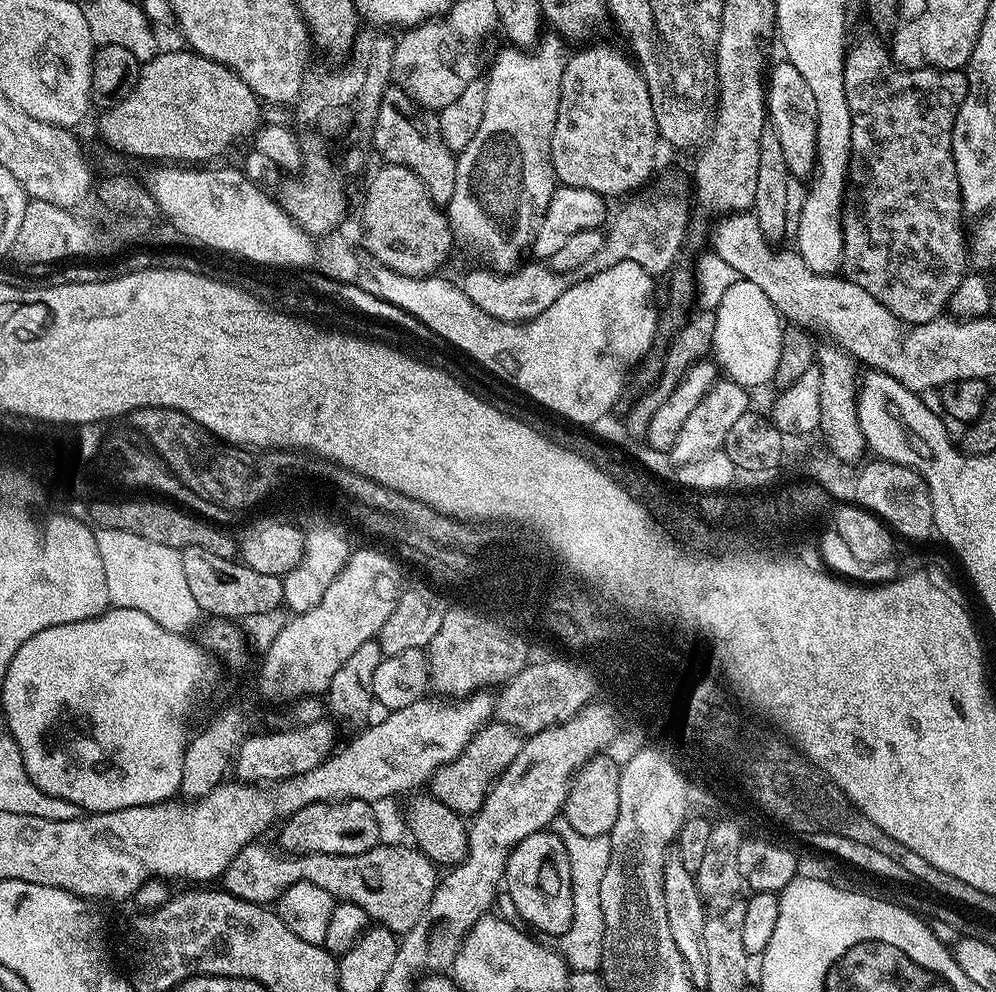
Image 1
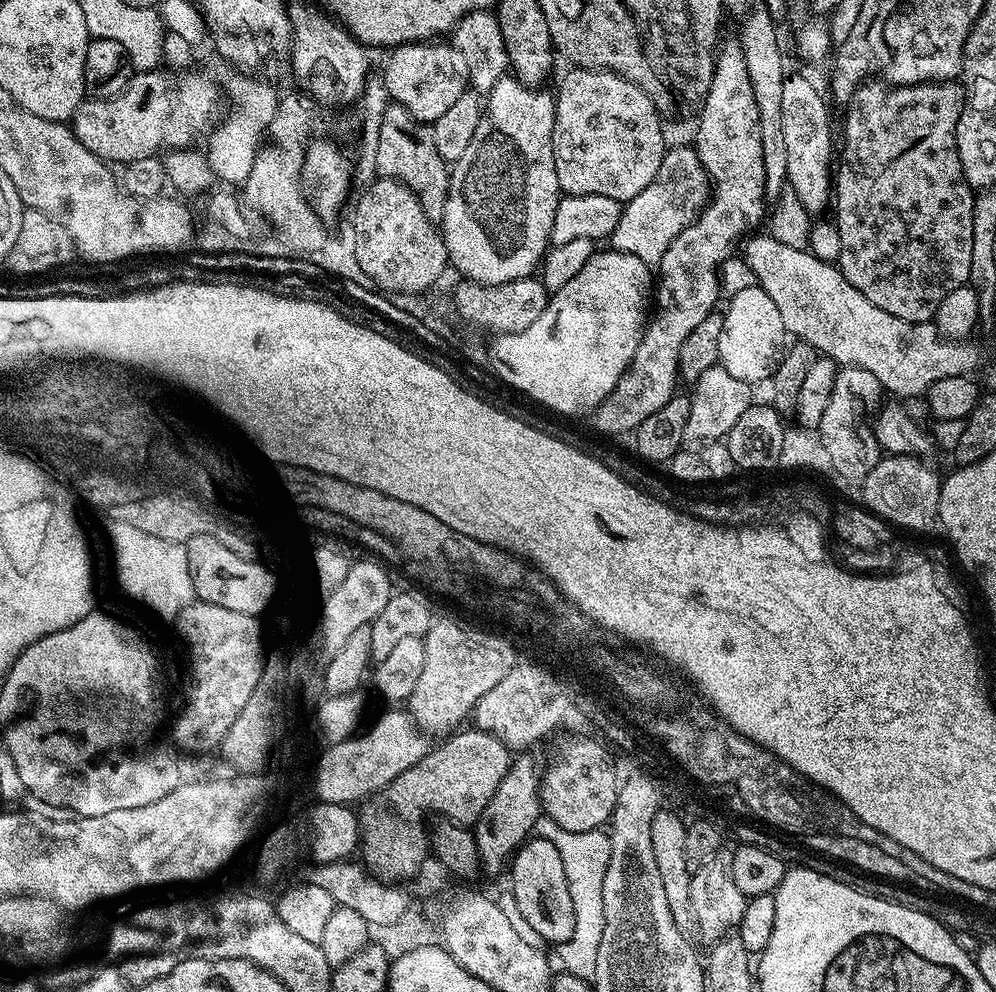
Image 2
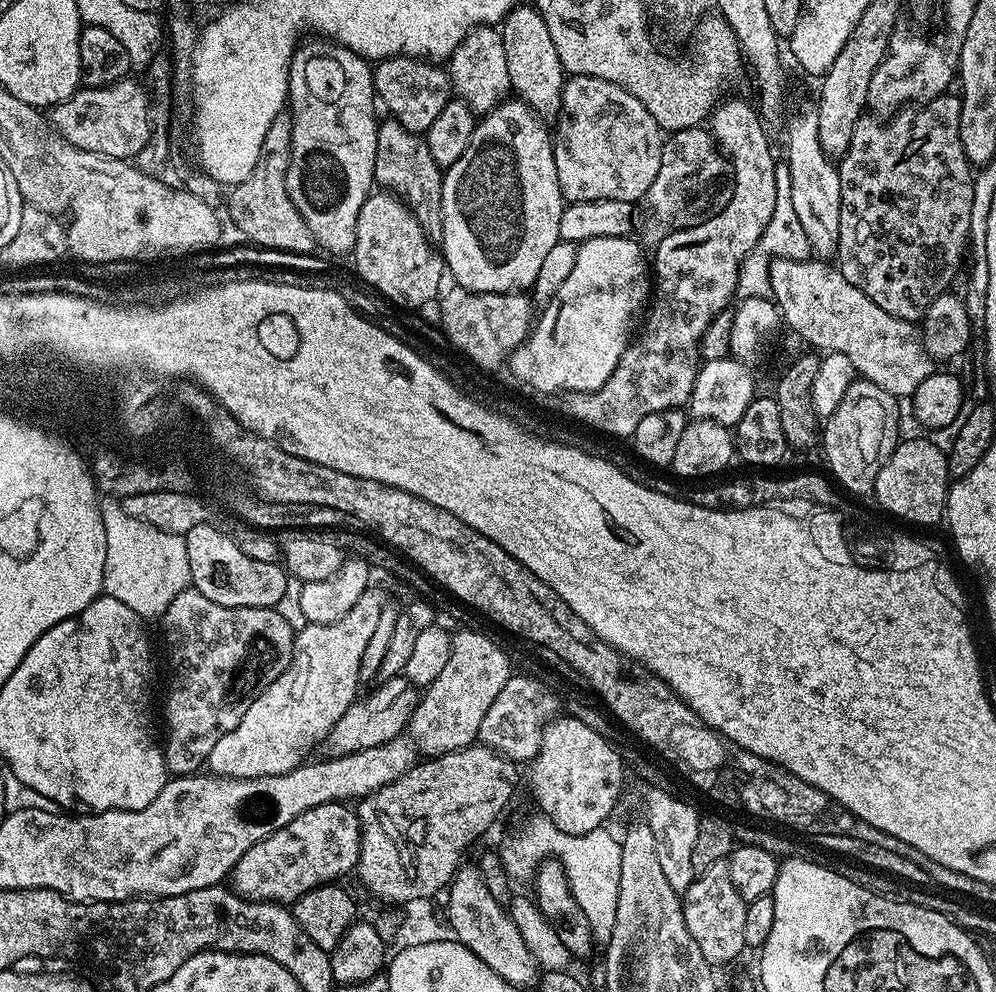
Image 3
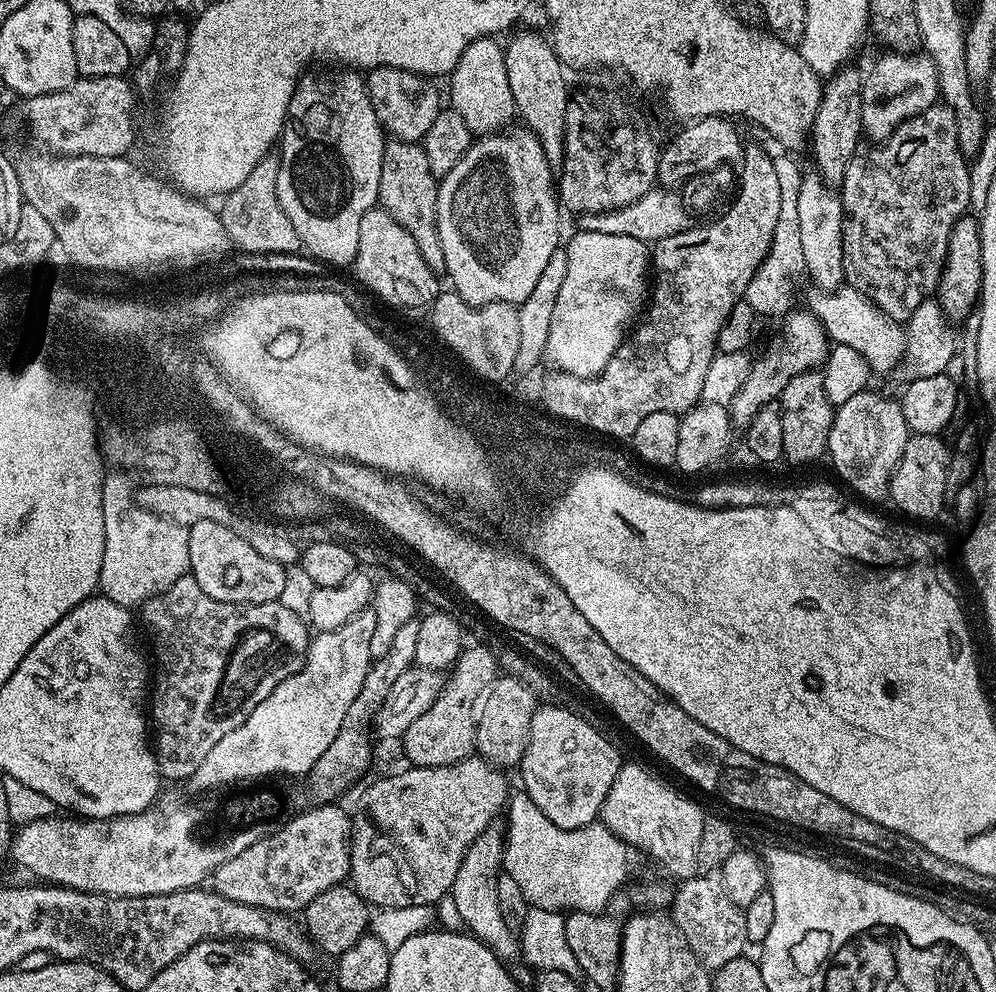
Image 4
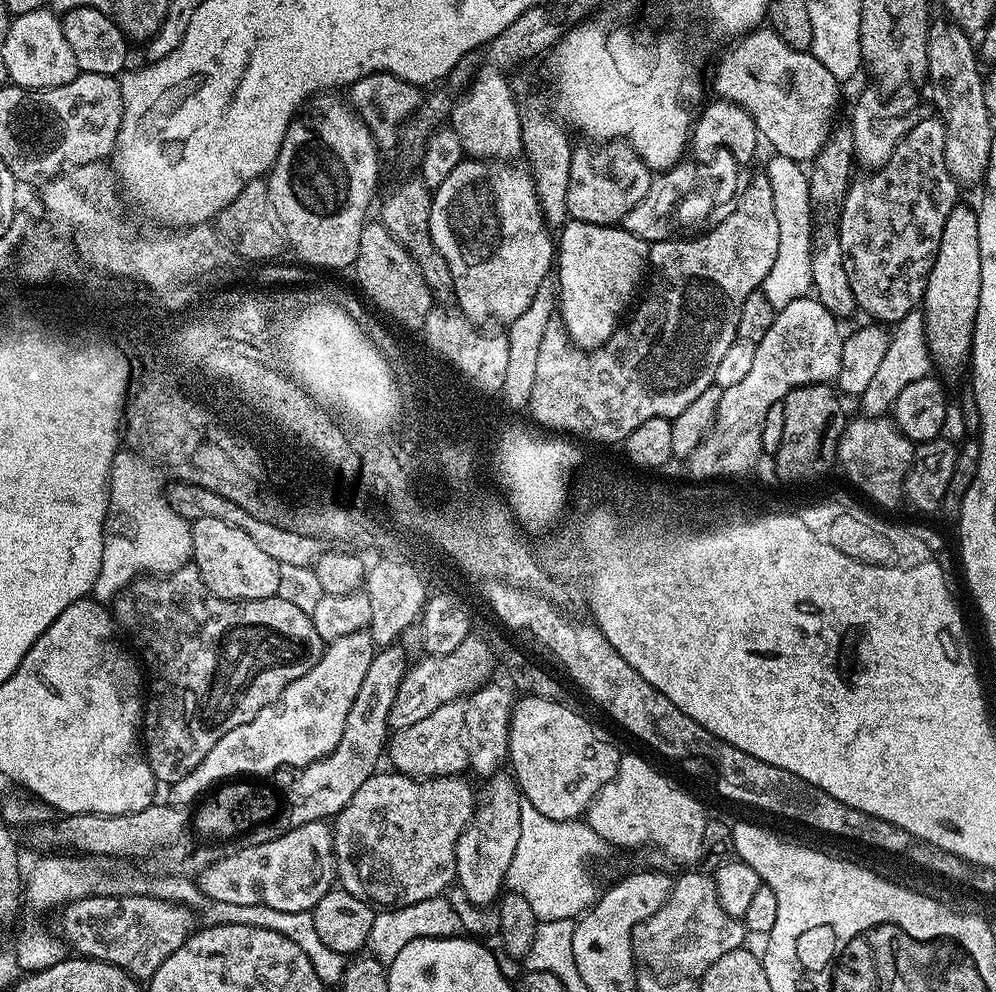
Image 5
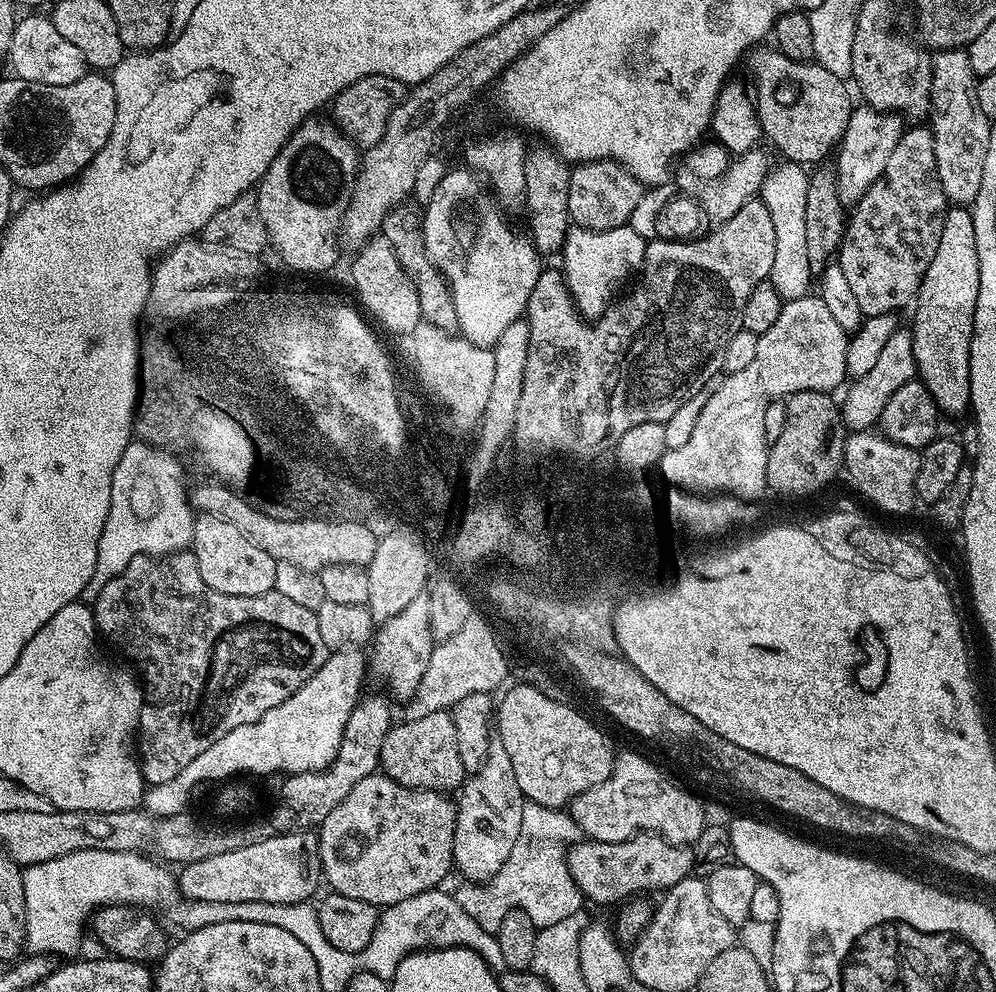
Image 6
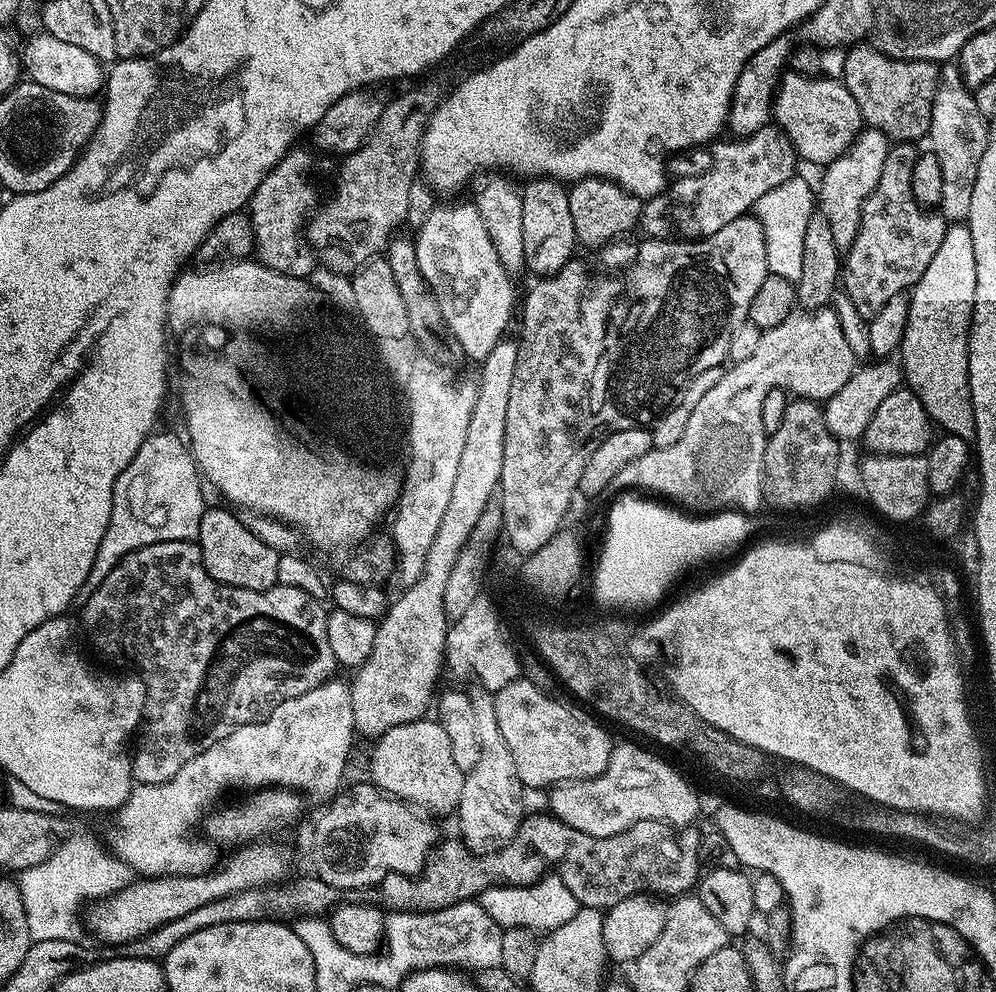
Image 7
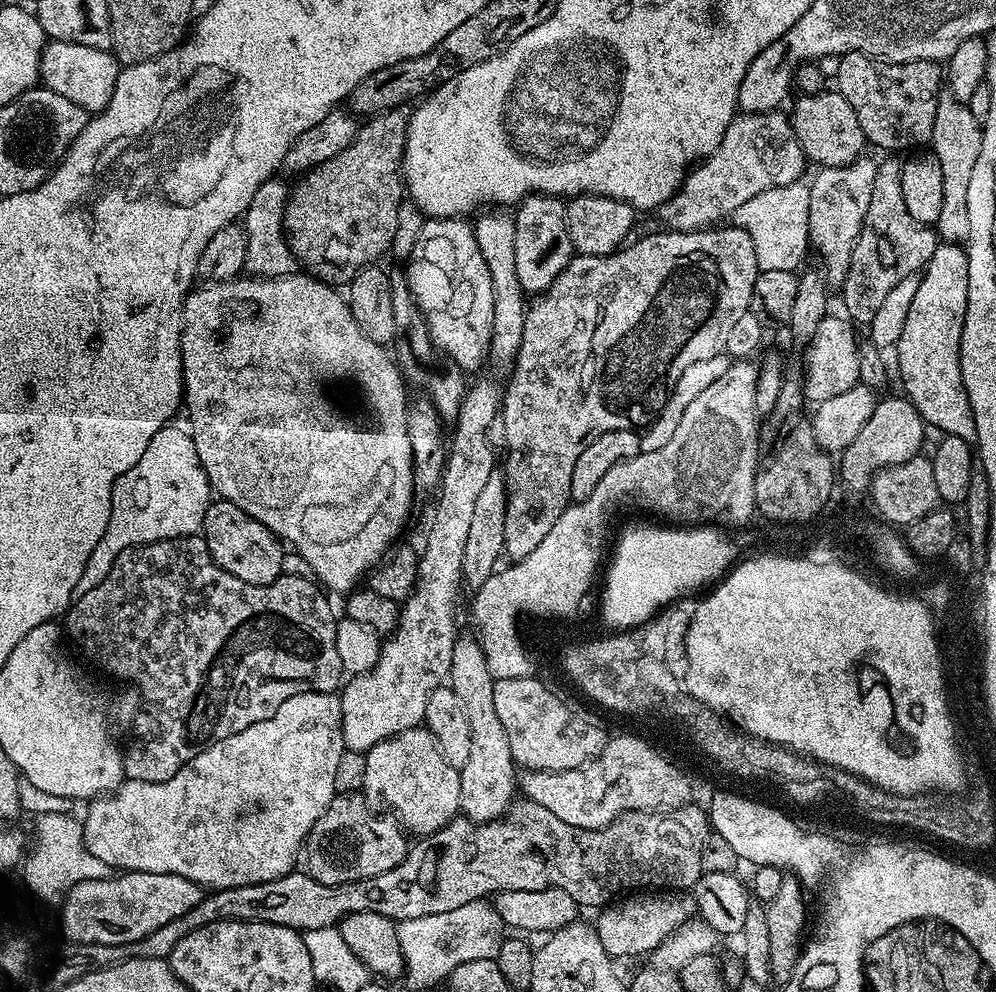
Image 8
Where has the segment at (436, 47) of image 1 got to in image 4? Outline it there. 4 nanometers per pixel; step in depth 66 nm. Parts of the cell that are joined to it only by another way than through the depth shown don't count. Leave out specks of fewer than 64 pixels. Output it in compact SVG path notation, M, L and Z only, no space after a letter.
M378 66L371 69L367 73L366 83L370 102L378 114L385 133L397 140L423 141L426 130L430 130L434 118L438 118L442 107L440 92L432 85L435 83L427 76L394 66Z

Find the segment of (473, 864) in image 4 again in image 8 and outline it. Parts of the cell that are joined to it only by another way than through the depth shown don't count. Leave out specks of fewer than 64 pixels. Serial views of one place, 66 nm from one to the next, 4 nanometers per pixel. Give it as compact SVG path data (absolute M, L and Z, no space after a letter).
M457 635L452 655L450 686L454 694L458 694L458 702L462 702L462 710L466 710L466 722L470 726L470 758L466 758L466 766L460 769L460 812L469 820L484 824L488 820L497 820L508 811L518 792L517 765L512 758L510 742L506 738L506 730L502 730L502 722L494 711L494 686L490 670L486 666L486 654L482 650L479 639L475 635Z

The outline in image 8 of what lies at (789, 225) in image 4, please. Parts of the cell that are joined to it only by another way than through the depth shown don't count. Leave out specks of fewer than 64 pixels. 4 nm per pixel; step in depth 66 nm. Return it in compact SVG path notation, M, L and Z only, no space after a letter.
M797 182L776 186L742 203L730 217L731 223L750 234L754 242L754 254L758 258L760 271L790 270L796 272L801 267L804 255L810 252L808 223L810 222L810 190L808 184Z

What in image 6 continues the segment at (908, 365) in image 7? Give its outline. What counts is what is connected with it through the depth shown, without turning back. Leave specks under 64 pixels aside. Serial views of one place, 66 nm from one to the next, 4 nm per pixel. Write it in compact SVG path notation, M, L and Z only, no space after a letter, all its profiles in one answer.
M953 205L945 212L942 235L937 253L927 267L919 286L919 294L914 301L914 318L910 323L914 358L919 379L922 380L936 407L941 413L960 414L971 407L970 400L970 342L973 338L974 310L977 308L980 275L978 274L977 238L971 211L961 205Z

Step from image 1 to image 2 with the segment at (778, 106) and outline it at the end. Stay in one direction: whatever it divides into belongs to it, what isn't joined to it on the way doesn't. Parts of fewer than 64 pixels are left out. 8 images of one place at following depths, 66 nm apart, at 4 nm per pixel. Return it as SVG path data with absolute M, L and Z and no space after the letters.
M785 75L782 86L782 135L786 145L786 174L787 187L794 190L798 202L802 204L809 214L820 212L829 207L834 196L834 148L832 152L832 130L828 126L828 106L824 96L804 76Z

